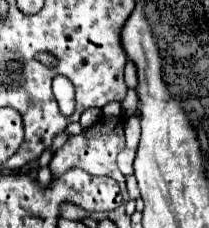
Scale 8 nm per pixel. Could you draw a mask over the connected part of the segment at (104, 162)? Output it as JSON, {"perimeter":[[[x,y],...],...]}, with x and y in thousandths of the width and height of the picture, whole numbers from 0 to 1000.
{"perimeter":[[[483,513],[455,548],[435,548],[426,566],[407,566],[388,592],[349,592],[330,601],[330,618],[263,662],[234,732],[254,776],[292,776],[311,750],[349,741],[349,732],[388,732],[397,750],[435,759],[435,768],[522,768],[541,776],[589,846],[589,873],[617,882],[608,855],[608,820],[598,820],[598,768],[560,741],[560,680],[569,662],[598,654],[598,592],[589,592],[589,522],[579,513]]]}

